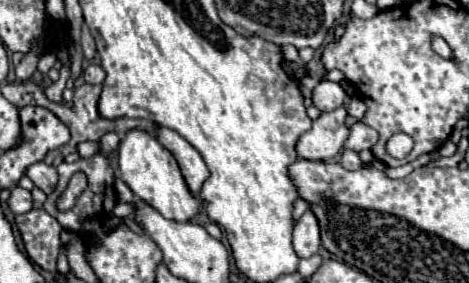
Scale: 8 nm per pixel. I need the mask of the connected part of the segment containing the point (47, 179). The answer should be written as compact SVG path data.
M38 162L38 164L32 164L30 170L26 172L26 176L30 176L30 180L40 188L44 190L46 194L50 194L58 182L58 172L54 166L48 166L44 162Z

